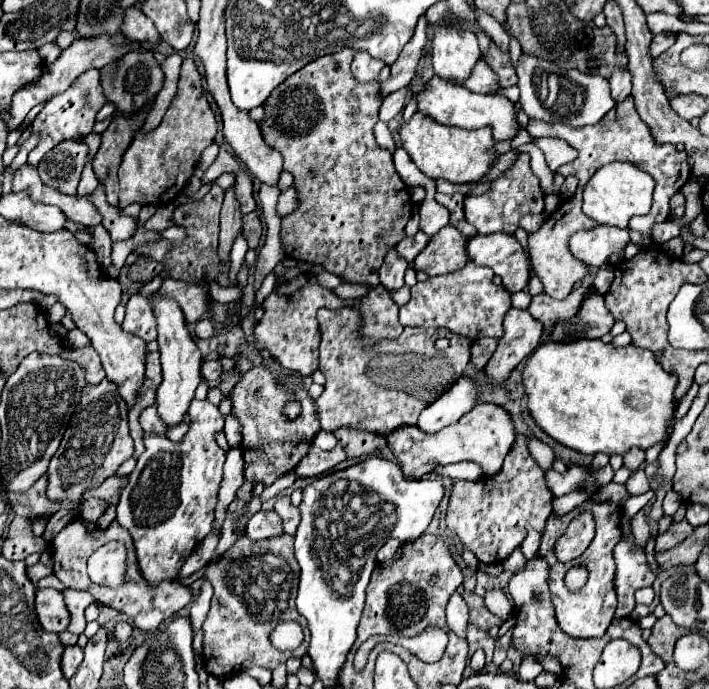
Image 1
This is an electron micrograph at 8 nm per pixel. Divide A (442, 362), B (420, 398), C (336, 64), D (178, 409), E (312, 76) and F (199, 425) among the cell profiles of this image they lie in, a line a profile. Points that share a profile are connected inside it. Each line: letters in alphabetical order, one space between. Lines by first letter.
A B
C E
D
F

